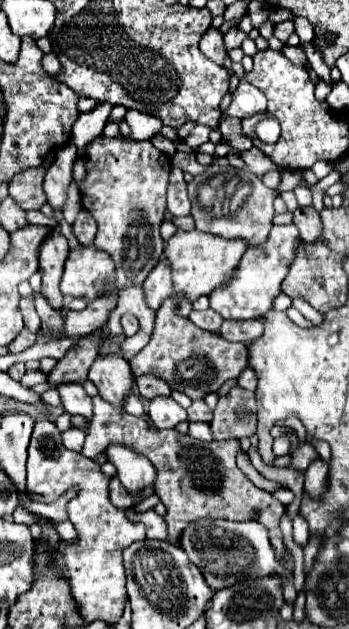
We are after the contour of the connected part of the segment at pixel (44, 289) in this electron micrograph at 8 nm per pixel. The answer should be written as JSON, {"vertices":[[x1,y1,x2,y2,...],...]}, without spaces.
{"vertices":[[55,230,47,242,41,246,39,254,39,272,41,272,41,294,55,310,63,310,63,294,59,290,59,282,63,276,63,264,67,260,69,246,61,232]]}

